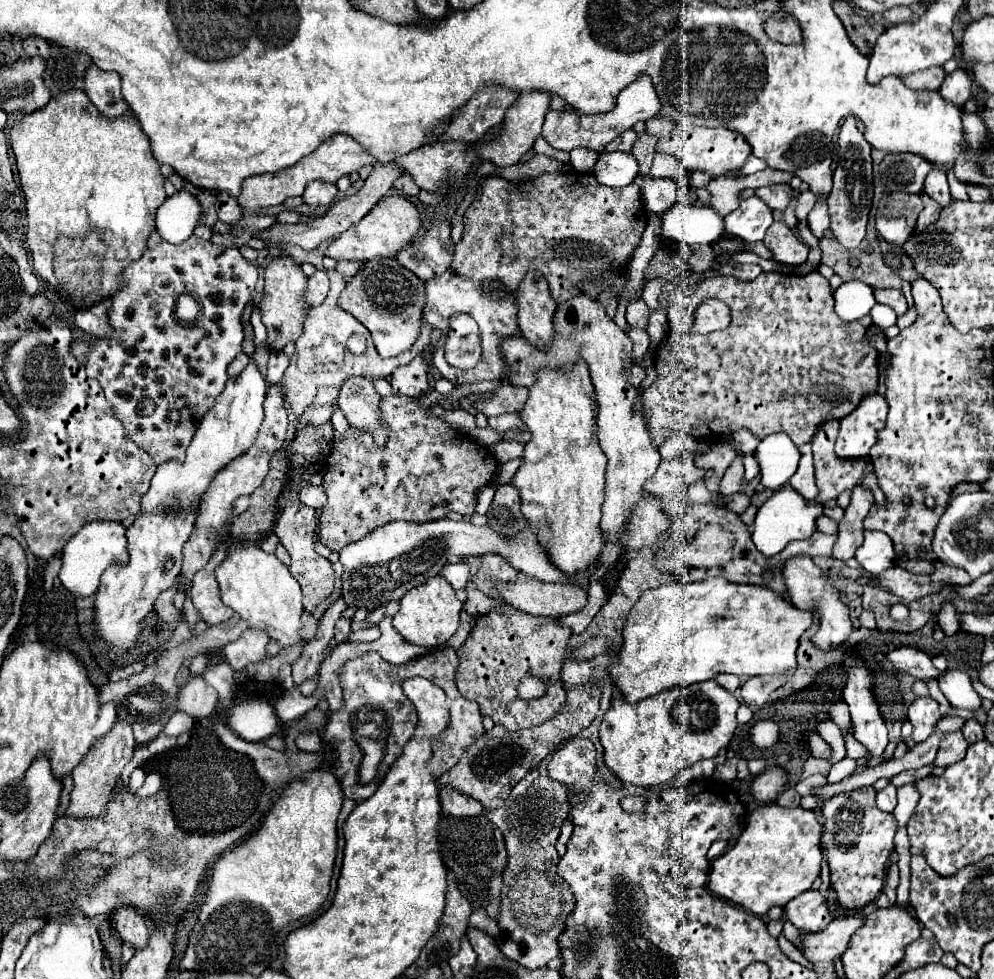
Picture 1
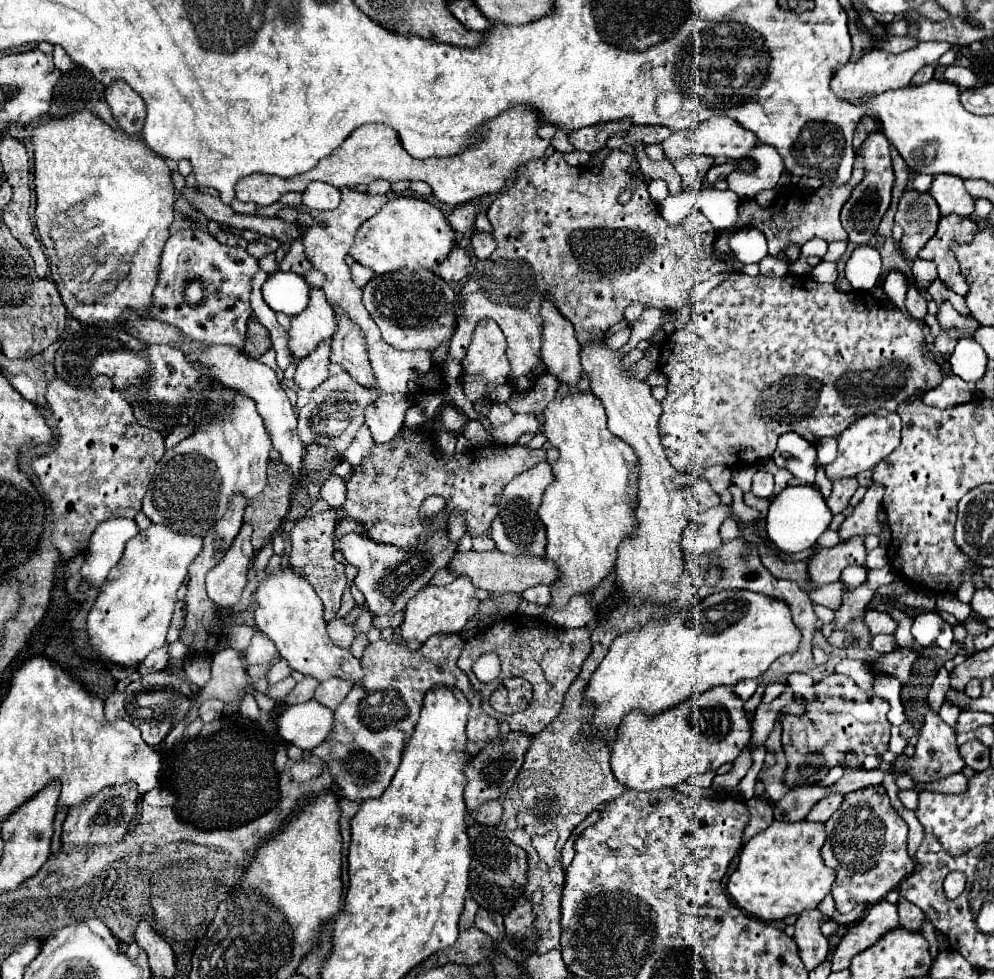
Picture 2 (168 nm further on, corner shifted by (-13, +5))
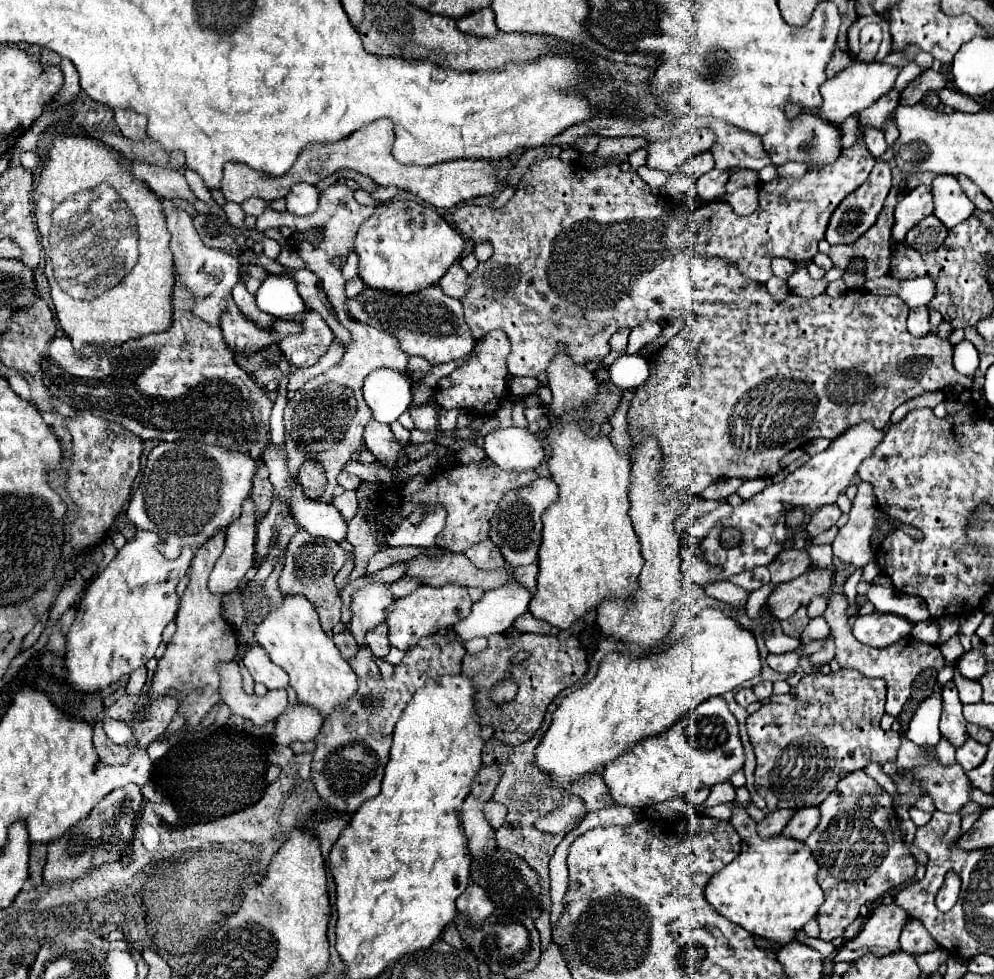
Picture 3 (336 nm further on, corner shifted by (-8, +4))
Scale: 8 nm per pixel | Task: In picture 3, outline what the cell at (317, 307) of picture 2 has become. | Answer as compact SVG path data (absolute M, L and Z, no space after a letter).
M316 312L304 314L304 332L298 336L288 336L280 342L280 350L284 358L296 368L308 368L326 354L326 350L334 342L334 334L328 324Z

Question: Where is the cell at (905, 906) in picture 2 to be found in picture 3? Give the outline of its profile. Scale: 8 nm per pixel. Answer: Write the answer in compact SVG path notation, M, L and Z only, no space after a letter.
M912 920L900 934L900 948L908 954L924 954L924 952L932 952L938 950L940 946L936 944L936 940L928 934L928 930L924 930L924 926L920 926L918 920Z

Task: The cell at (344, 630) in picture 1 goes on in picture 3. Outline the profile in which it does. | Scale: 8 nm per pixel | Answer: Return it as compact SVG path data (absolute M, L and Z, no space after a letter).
M364 646L364 650L358 648L358 654L350 658L350 664L352 664L352 670L356 672L358 678L380 678L380 670L374 664L372 652L368 646Z

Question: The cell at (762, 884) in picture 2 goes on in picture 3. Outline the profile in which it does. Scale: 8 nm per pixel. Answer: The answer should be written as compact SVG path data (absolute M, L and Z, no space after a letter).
M754 836L742 842L742 852L730 866L724 866L710 878L706 900L718 914L750 934L784 946L818 914L824 902L816 872L818 864L804 842L792 842L780 836L766 840Z

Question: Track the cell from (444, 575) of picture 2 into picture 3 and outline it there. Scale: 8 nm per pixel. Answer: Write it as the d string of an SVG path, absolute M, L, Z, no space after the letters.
M404 576L404 578L400 578L400 580L390 584L390 594L392 594L392 598L404 598L406 594L414 592L418 586L420 586L420 582Z

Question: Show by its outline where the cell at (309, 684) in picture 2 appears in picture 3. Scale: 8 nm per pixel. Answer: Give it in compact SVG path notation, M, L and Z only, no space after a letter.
M234 660L220 664L220 698L232 708L232 714L264 726L284 712L288 706L286 690L270 690L266 696L248 696L242 688L242 676L239 677Z

